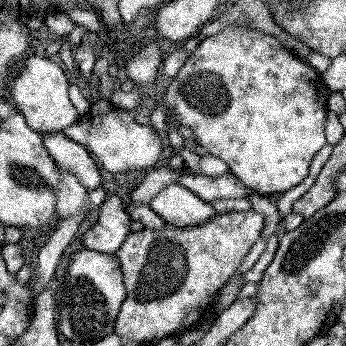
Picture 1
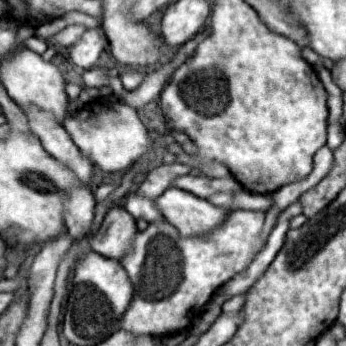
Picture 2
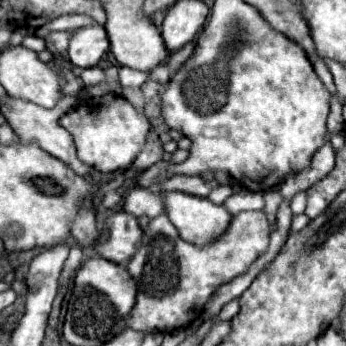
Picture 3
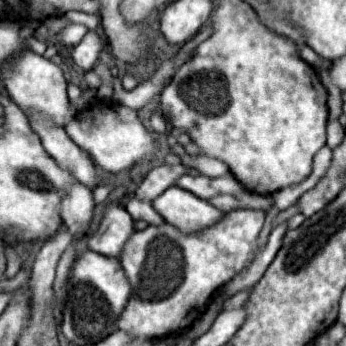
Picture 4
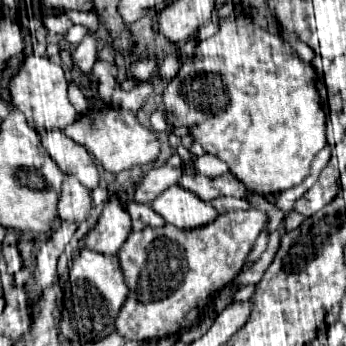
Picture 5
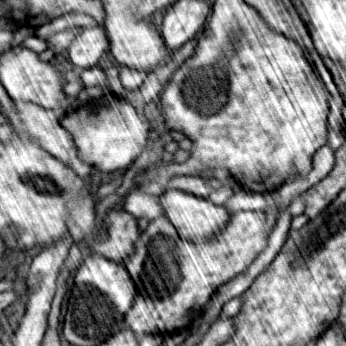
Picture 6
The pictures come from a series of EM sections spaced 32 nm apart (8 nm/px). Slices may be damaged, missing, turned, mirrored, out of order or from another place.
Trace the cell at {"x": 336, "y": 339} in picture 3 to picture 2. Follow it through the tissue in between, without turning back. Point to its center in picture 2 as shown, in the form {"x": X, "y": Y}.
{"x": 325, "y": 345}

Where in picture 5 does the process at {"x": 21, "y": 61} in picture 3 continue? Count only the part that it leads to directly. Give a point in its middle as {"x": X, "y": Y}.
{"x": 41, "y": 90}

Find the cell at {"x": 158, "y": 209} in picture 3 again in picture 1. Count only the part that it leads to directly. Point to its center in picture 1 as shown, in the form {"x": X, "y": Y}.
{"x": 144, "y": 215}

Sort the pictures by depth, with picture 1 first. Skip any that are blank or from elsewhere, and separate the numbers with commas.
1, 5, 4, 2, 6, 3

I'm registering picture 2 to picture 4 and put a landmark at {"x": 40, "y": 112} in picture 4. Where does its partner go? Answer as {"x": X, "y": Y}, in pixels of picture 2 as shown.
{"x": 40, "y": 112}

